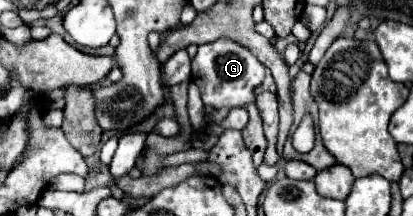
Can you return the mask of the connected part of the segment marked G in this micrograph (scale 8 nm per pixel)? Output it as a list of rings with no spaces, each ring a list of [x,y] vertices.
[[[226,38],[198,46],[198,54],[192,58],[192,78],[202,90],[202,102],[212,108],[234,108],[252,102],[256,98],[254,88],[264,80],[264,70],[266,68],[256,60],[254,54],[250,54],[248,48]]]

